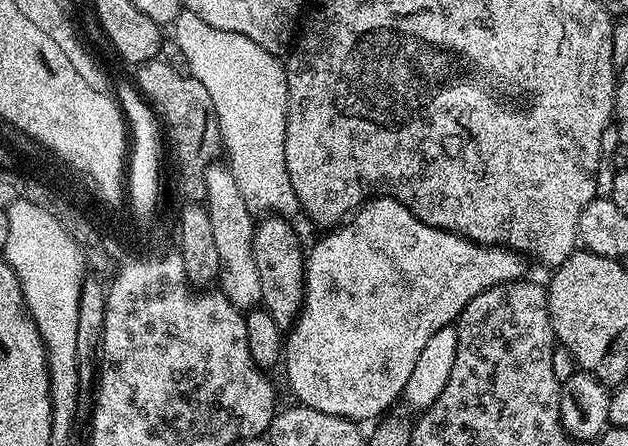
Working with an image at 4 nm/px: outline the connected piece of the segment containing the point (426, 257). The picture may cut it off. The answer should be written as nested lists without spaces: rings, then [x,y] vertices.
[[[380,196],[377,198],[371,198],[362,205],[361,208],[357,209],[345,222],[337,225],[333,230],[327,231],[322,234],[322,237],[315,242],[314,245],[309,245],[308,251],[306,252],[306,271],[304,273],[304,295],[302,302],[298,310],[298,315],[294,318],[294,323],[289,325],[288,331],[284,336],[284,365],[286,364],[286,380],[290,383],[290,388],[294,391],[294,396],[299,405],[303,408],[311,408],[312,410],[320,410],[324,414],[332,414],[333,416],[343,416],[349,420],[355,422],[363,422],[362,420],[370,420],[374,422],[379,419],[383,414],[389,413],[394,403],[399,403],[400,397],[403,395],[405,390],[405,383],[408,382],[408,378],[412,375],[412,370],[416,367],[416,360],[420,355],[421,350],[428,343],[428,338],[431,338],[432,334],[436,334],[441,327],[448,327],[453,325],[457,321],[458,315],[464,310],[464,306],[468,306],[468,302],[472,302],[472,298],[476,298],[476,294],[480,294],[484,290],[488,290],[492,286],[497,284],[510,284],[513,280],[521,280],[527,275],[526,263],[528,263],[527,257],[523,253],[514,251],[513,248],[503,248],[501,246],[495,246],[493,244],[478,244],[475,240],[469,240],[463,236],[459,236],[456,232],[449,232],[443,228],[437,228],[436,226],[428,226],[424,222],[420,222],[420,218],[416,218],[416,214],[412,214],[409,208],[403,206],[400,202],[390,200],[386,196]]]

